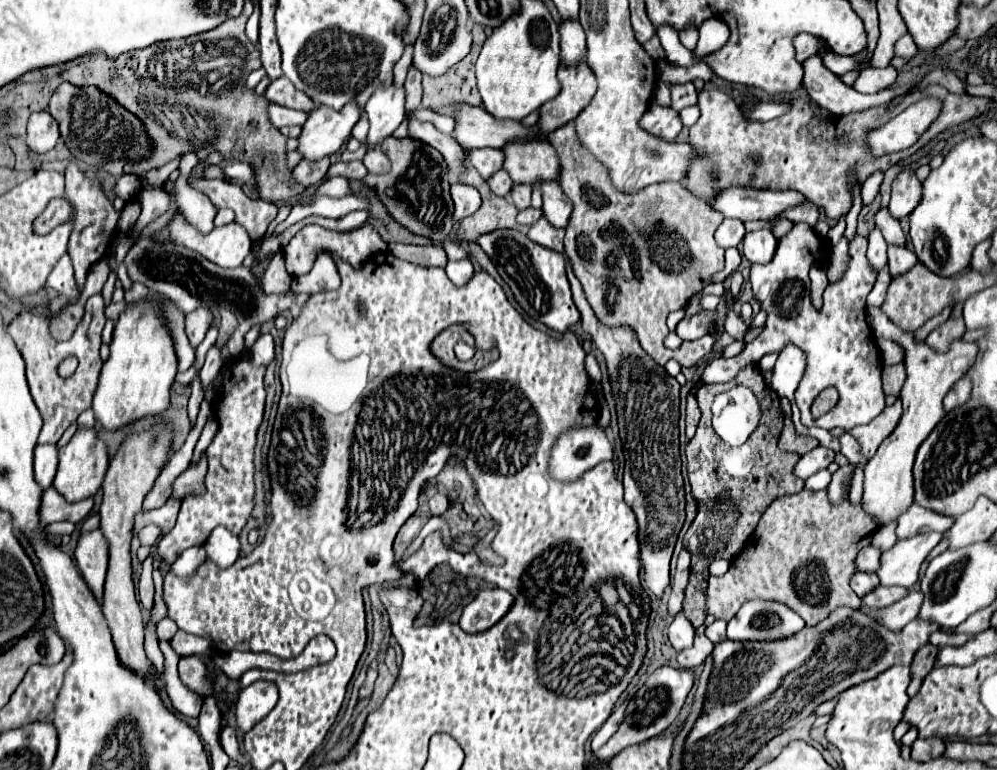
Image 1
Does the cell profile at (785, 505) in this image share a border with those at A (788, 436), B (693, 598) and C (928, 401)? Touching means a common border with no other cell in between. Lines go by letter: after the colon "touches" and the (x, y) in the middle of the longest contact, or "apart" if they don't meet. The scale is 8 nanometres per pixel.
A: apart
B: touches (760, 519)
C: touches (869, 515)

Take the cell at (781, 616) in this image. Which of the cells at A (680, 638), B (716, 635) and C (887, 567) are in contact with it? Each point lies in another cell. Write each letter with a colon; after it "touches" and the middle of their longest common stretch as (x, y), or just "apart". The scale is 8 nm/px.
A: apart
B: touches (725, 630)
C: apart

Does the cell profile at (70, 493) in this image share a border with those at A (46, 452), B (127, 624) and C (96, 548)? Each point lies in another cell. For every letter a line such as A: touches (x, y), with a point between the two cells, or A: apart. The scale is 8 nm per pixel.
A: touches (56, 467)
B: touches (104, 475)
C: apart

